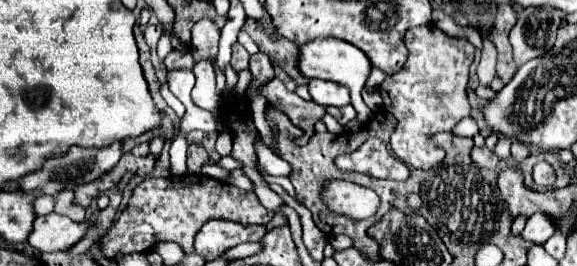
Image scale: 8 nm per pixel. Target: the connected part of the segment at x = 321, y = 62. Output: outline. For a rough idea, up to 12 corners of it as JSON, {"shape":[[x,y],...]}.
{"shape":[[316,38],[298,48],[298,70],[350,88],[356,118],[373,113],[360,92],[370,60],[338,38]]}

